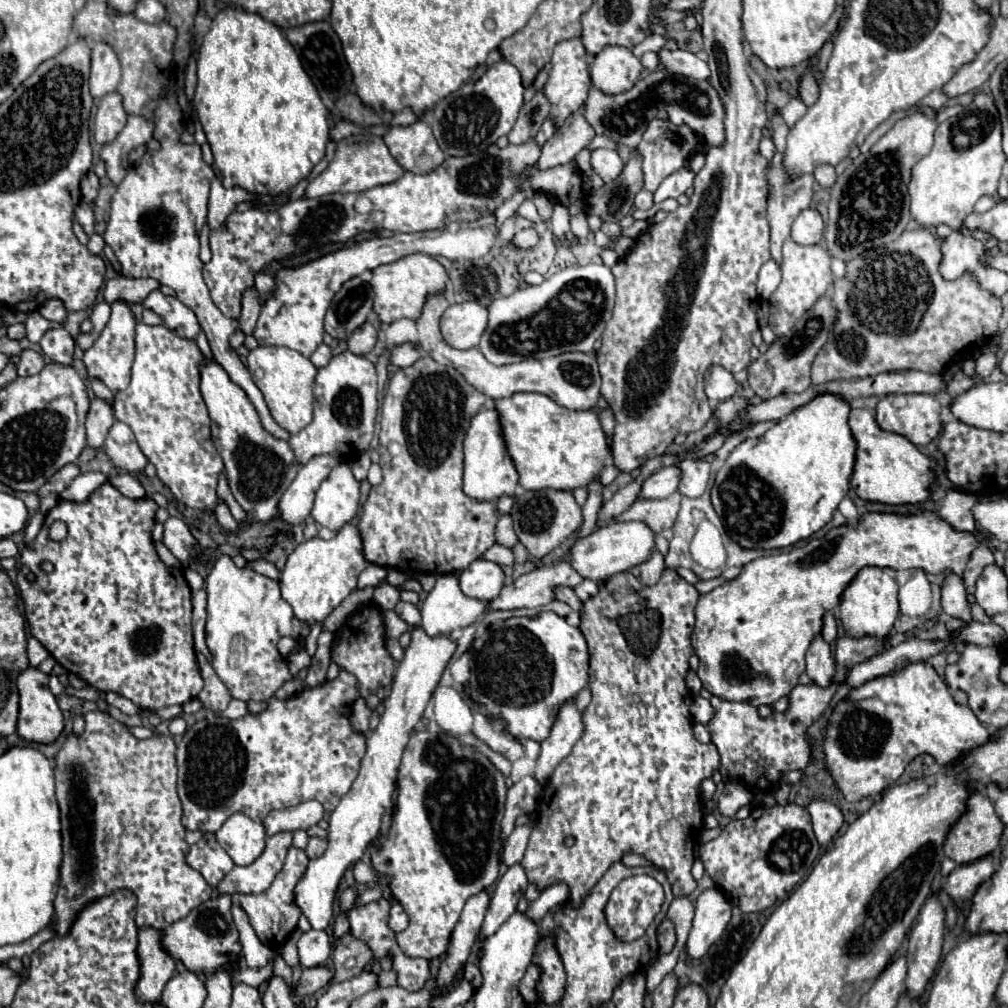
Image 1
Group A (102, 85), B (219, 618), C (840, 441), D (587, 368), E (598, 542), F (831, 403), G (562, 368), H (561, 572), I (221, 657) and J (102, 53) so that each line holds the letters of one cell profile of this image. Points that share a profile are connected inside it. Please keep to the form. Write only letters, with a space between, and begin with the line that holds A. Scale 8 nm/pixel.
A J
B I
C F
D G
E
H

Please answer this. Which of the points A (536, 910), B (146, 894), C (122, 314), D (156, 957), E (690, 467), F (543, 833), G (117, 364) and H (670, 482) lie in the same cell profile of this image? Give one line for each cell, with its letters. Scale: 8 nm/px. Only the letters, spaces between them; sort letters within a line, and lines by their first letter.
A
B
C G
D
E
F
H

